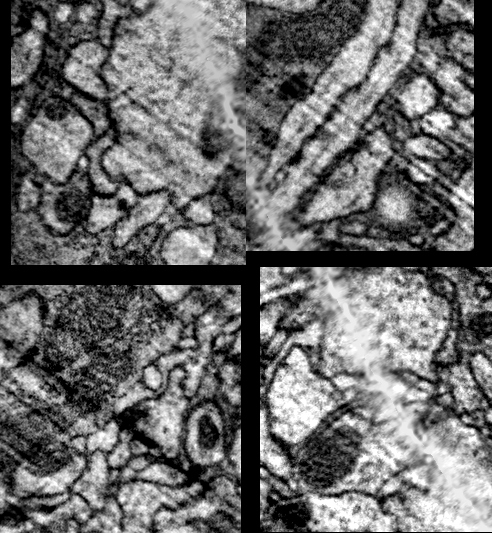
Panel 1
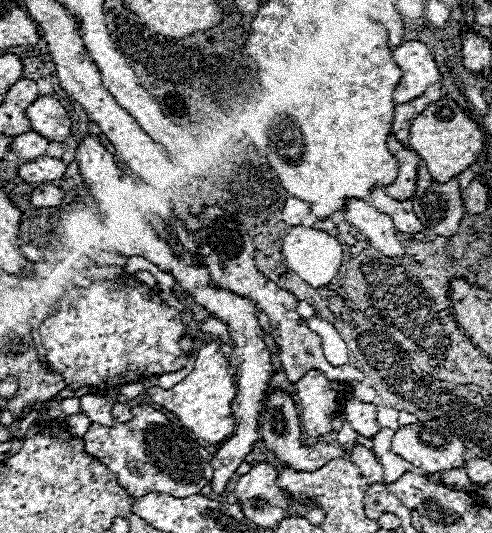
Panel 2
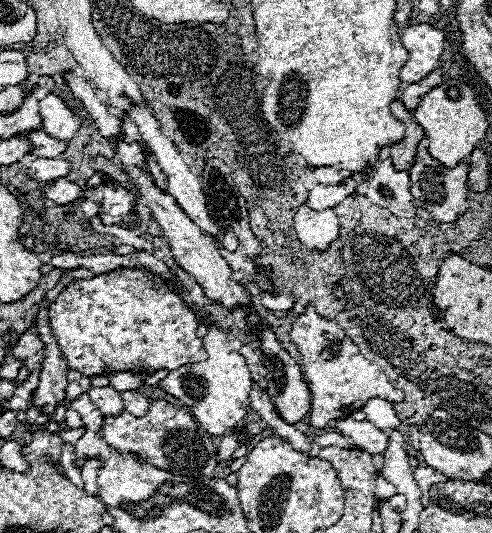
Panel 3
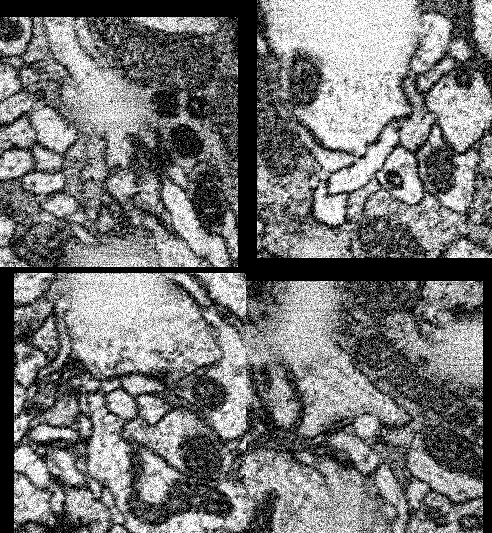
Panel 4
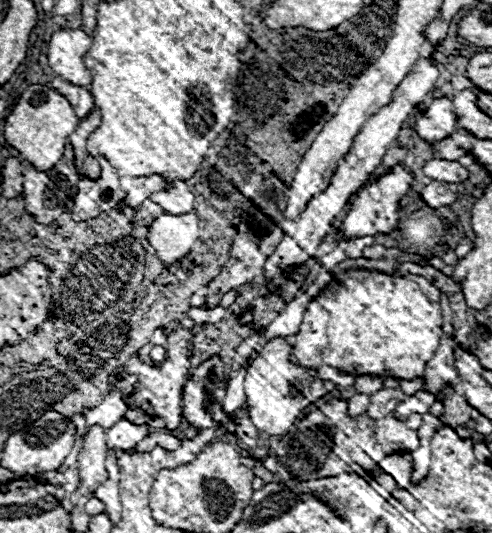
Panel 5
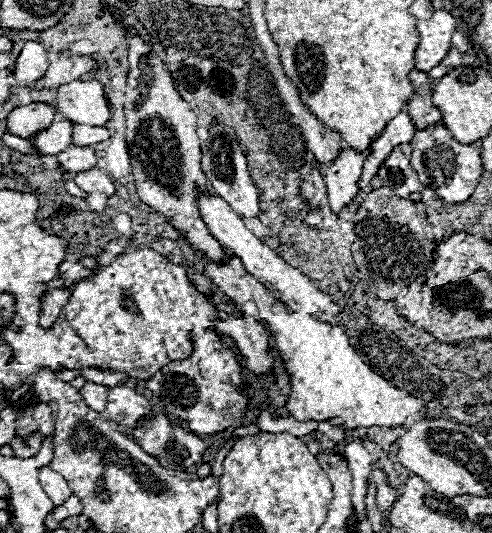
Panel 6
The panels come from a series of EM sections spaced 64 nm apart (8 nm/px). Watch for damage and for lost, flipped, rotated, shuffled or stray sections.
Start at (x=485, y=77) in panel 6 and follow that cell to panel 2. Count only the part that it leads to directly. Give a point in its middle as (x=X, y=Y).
(x=447, y=142)

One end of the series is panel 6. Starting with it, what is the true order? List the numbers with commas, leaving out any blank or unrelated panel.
6, 4, 3, 5, 1, 2

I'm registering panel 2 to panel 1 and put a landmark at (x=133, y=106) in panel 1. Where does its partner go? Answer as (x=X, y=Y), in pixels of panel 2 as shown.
(x=369, y=104)

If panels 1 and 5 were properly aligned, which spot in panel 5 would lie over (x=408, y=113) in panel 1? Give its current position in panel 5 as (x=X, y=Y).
(x=432, y=139)

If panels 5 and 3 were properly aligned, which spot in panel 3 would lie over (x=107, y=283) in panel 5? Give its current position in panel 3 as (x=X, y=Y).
(x=384, y=283)

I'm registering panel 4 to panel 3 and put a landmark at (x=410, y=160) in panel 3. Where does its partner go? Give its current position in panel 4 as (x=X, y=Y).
(x=421, y=151)

